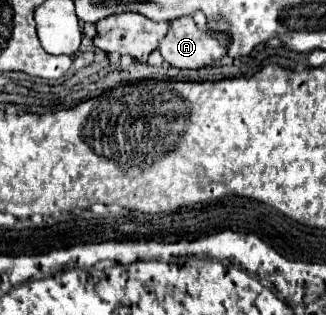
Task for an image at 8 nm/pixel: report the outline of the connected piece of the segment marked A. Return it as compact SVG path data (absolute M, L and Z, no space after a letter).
M184 16L184 18L170 22L170 30L168 30L166 38L160 42L158 50L160 50L162 58L174 68L204 68L204 66L220 60L228 52L228 48L215 38L214 33L230 35L229 28L222 18L216 21L207 21L206 29L202 30L194 24L192 16Z

